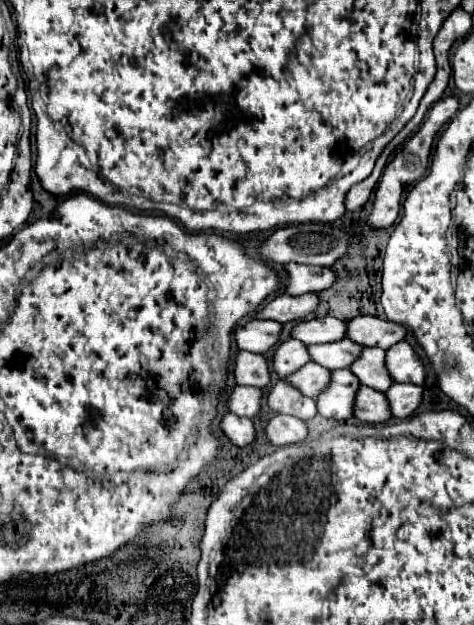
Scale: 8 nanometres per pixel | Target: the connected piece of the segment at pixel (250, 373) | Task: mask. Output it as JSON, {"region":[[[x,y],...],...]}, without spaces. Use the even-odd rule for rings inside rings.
{"region":[[[238,352],[234,360],[234,380],[242,386],[264,388],[270,382],[268,362],[262,354],[254,352]]]}

